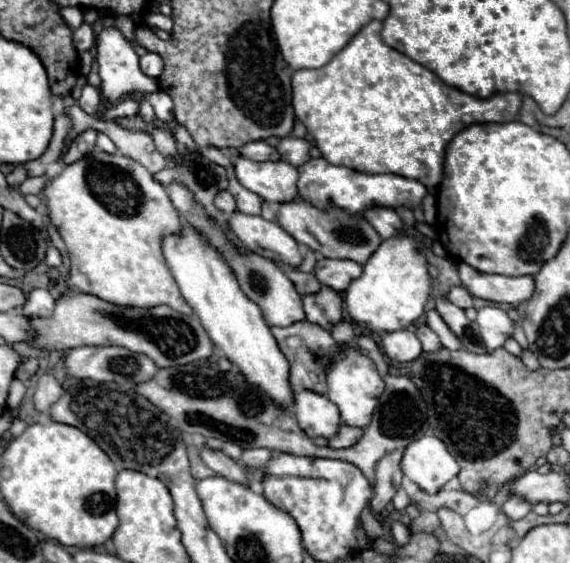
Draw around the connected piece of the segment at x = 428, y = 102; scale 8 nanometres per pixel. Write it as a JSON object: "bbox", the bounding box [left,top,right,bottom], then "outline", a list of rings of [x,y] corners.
{"bbox":[293,21,521,187],"outline":[[[381,21],[365,25],[345,49],[319,69],[299,69],[293,73],[293,109],[295,117],[313,135],[317,149],[333,165],[347,165],[359,173],[395,173],[437,187],[443,179],[445,147],[455,133],[473,123],[513,121],[521,107],[519,93],[495,93],[487,99],[471,97],[445,85],[427,67],[411,61],[407,55],[391,49],[381,39]]]}

